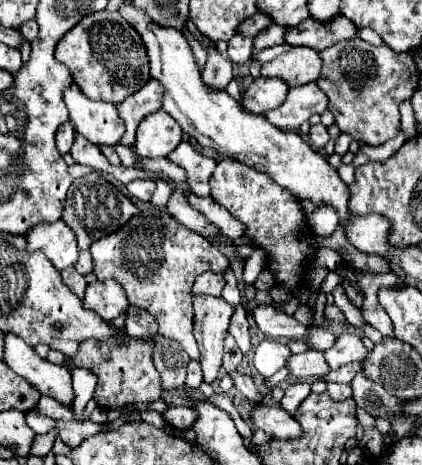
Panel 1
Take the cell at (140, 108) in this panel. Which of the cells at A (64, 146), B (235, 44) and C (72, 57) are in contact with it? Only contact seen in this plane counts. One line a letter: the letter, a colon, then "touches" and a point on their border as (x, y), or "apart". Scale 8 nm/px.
A: apart
B: apart
C: touches (133, 93)

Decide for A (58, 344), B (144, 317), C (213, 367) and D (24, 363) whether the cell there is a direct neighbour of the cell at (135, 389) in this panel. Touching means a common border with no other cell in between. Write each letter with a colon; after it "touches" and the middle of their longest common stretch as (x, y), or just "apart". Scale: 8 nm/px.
A: touches (74, 353)
B: touches (139, 338)
C: apart
D: touches (65, 369)

